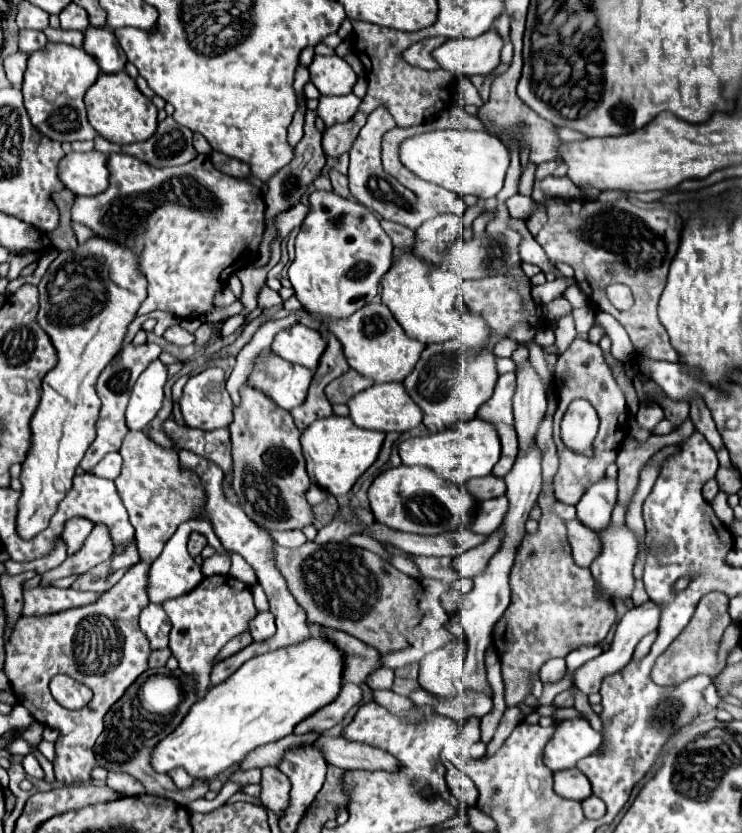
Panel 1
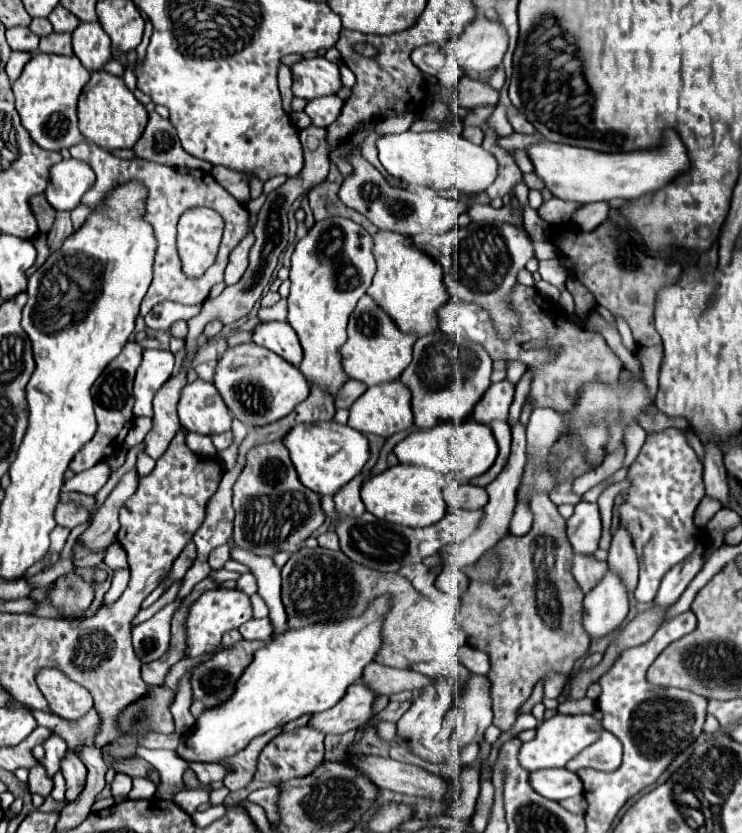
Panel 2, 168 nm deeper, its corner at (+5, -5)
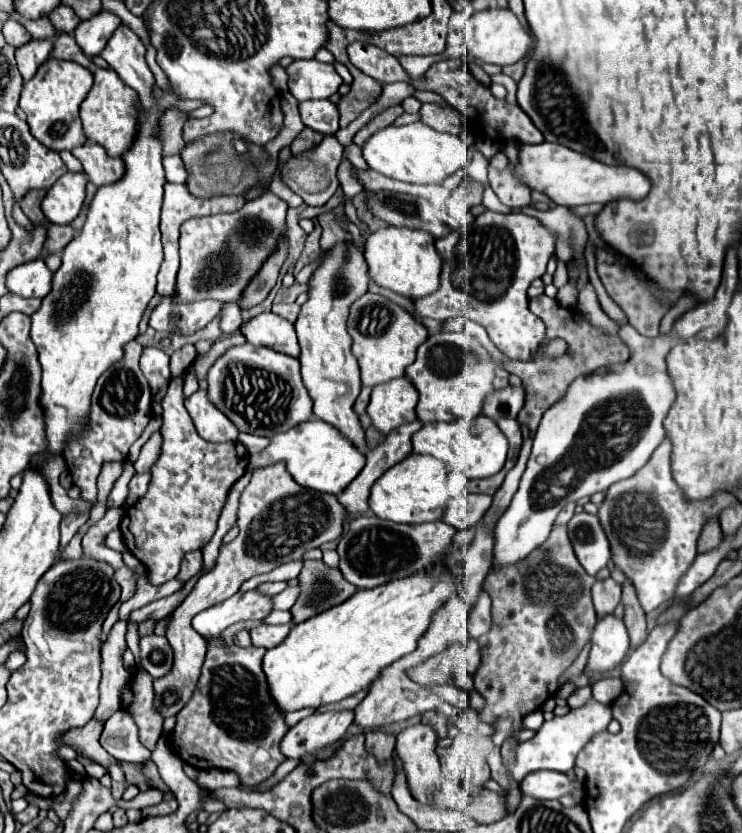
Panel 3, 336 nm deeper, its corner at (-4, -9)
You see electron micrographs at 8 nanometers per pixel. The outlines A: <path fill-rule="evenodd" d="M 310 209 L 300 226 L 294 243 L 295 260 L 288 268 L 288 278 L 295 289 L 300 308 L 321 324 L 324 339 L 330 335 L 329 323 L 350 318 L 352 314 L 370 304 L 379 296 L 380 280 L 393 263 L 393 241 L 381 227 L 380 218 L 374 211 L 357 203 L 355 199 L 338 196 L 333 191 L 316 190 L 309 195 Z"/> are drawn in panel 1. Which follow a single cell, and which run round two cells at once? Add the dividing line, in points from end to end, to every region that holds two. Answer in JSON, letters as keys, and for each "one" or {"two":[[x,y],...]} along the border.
{"A":"one"}

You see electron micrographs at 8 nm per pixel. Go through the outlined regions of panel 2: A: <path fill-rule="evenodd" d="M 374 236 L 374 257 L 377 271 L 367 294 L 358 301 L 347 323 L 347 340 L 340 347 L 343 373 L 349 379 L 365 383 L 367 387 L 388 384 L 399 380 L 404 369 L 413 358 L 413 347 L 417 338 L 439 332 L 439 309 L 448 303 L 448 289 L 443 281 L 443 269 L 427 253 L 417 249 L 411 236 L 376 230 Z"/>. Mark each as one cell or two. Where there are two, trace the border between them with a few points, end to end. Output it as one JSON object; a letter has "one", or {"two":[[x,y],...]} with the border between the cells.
{"A":{"two":[[366,294],[402,331],[412,334],[416,338]]}}

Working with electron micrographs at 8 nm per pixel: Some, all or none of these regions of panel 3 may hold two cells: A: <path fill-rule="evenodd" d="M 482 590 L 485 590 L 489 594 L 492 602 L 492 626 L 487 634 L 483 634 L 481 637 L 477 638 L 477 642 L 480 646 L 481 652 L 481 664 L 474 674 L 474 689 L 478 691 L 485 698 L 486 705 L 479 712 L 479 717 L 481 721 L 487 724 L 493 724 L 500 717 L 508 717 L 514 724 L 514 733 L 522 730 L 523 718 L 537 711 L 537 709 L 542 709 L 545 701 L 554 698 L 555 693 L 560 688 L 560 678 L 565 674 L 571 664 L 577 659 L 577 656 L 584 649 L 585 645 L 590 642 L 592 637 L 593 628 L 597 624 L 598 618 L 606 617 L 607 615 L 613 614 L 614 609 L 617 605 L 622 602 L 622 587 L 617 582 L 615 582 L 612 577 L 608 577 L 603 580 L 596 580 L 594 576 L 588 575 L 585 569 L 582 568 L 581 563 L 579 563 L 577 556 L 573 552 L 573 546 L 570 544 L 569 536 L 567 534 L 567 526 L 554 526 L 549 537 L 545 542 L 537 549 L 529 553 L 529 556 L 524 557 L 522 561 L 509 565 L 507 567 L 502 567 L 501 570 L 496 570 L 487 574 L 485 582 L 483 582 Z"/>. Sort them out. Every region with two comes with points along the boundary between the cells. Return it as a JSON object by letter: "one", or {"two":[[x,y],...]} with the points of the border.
{"A":{"two":[[595,579],[591,586],[591,601],[595,614],[598,617]]}}

